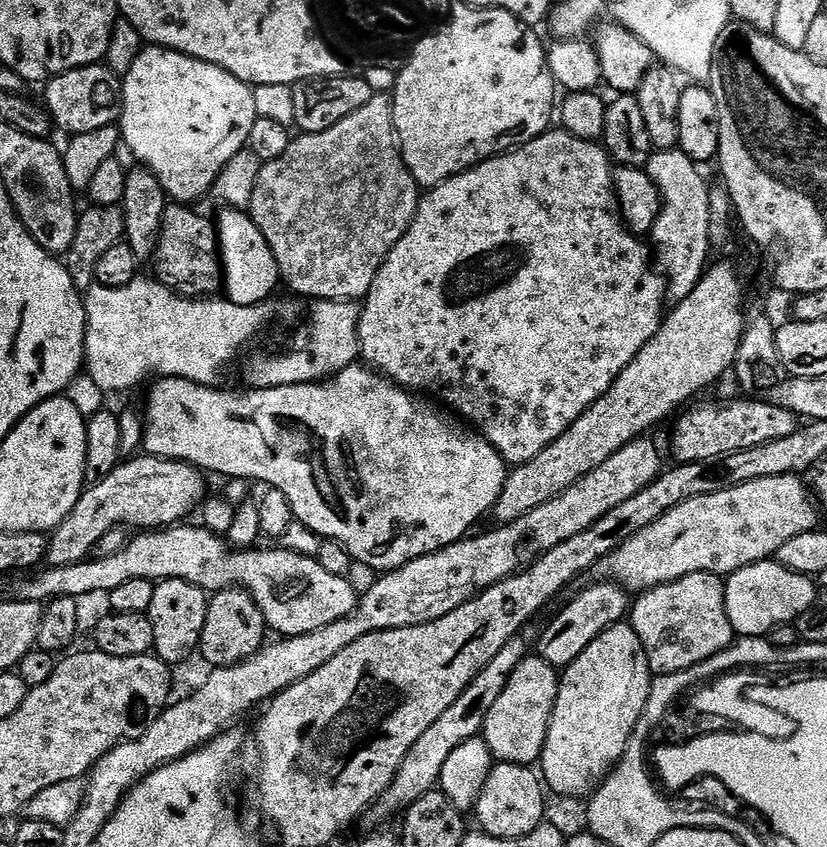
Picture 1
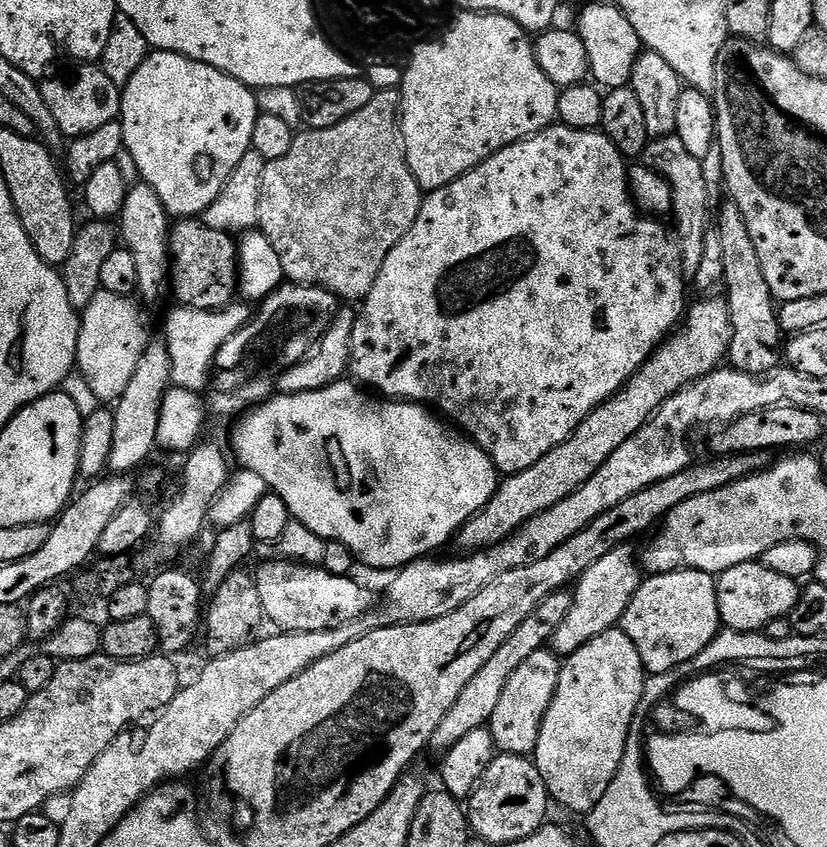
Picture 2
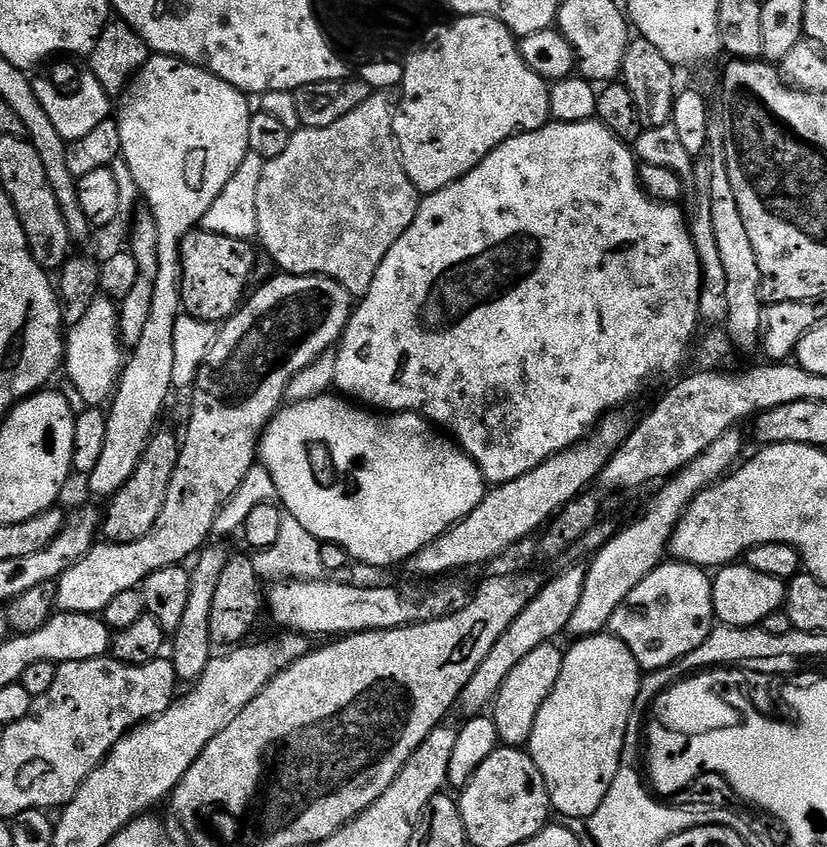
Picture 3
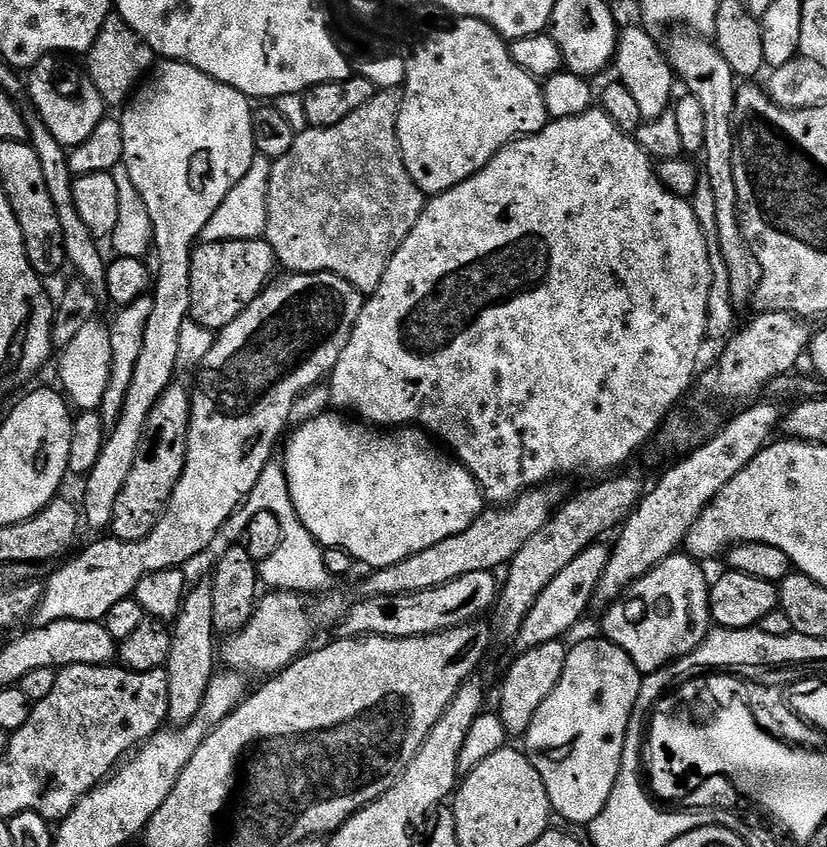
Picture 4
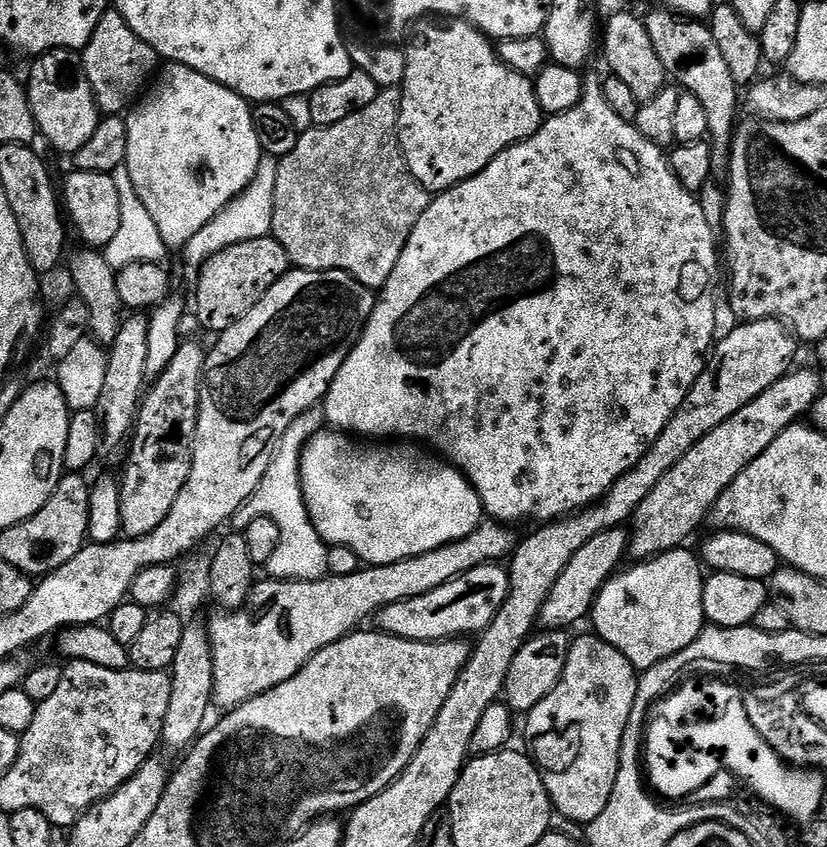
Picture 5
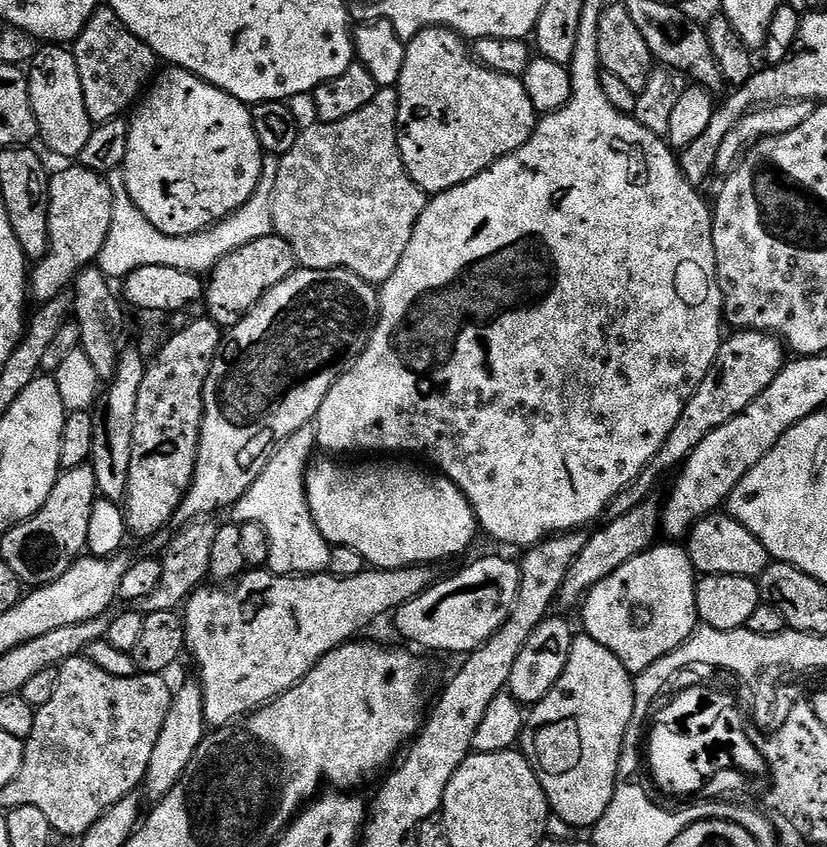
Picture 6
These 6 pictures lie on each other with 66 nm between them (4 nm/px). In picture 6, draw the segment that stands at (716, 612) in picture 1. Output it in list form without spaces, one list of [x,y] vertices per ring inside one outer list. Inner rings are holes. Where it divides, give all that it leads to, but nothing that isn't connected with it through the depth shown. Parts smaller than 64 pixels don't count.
[[[676,542],[657,543],[648,551],[630,558],[610,578],[602,578],[598,586],[594,586],[588,591],[587,596],[582,601],[584,608],[584,628],[583,631],[594,642],[602,642],[610,654],[614,654],[626,666],[626,670],[633,674],[647,673],[654,662],[661,660],[663,656],[668,656],[676,648],[692,637],[693,632],[698,628],[698,617],[696,614],[696,581],[698,573],[688,556],[687,547],[678,545]]]

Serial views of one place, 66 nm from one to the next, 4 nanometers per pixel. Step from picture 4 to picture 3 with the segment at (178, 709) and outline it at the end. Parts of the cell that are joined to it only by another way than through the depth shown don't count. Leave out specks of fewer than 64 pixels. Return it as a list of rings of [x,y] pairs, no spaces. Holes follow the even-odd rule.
[[[205,547],[191,565],[190,598],[186,598],[186,611],[182,613],[182,622],[178,622],[176,631],[170,640],[170,659],[176,671],[177,681],[180,682],[199,680],[214,655],[214,645],[210,638],[210,609],[214,606],[214,593],[218,590],[222,570],[226,570],[230,552],[229,549],[212,547]]]

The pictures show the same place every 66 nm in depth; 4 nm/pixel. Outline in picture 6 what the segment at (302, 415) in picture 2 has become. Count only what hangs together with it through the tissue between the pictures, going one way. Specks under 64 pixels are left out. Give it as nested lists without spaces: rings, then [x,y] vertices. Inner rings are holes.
[[[324,458],[309,467],[304,485],[308,491],[308,505],[318,530],[329,545],[350,546],[362,554],[365,565],[372,568],[412,568],[415,564],[436,566],[439,560],[460,556],[478,536],[476,515],[470,502],[454,486],[452,480],[435,471],[423,472],[408,464],[339,464],[339,459]]]

